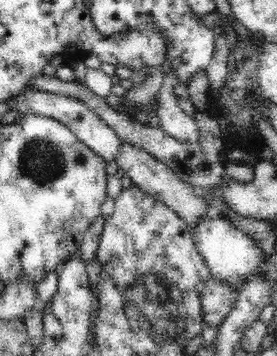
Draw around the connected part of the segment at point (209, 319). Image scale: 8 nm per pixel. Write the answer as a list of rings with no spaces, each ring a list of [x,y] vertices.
[[[208,278],[201,293],[203,324],[208,327],[219,327],[232,311],[239,293],[240,291],[231,291],[225,281]]]

